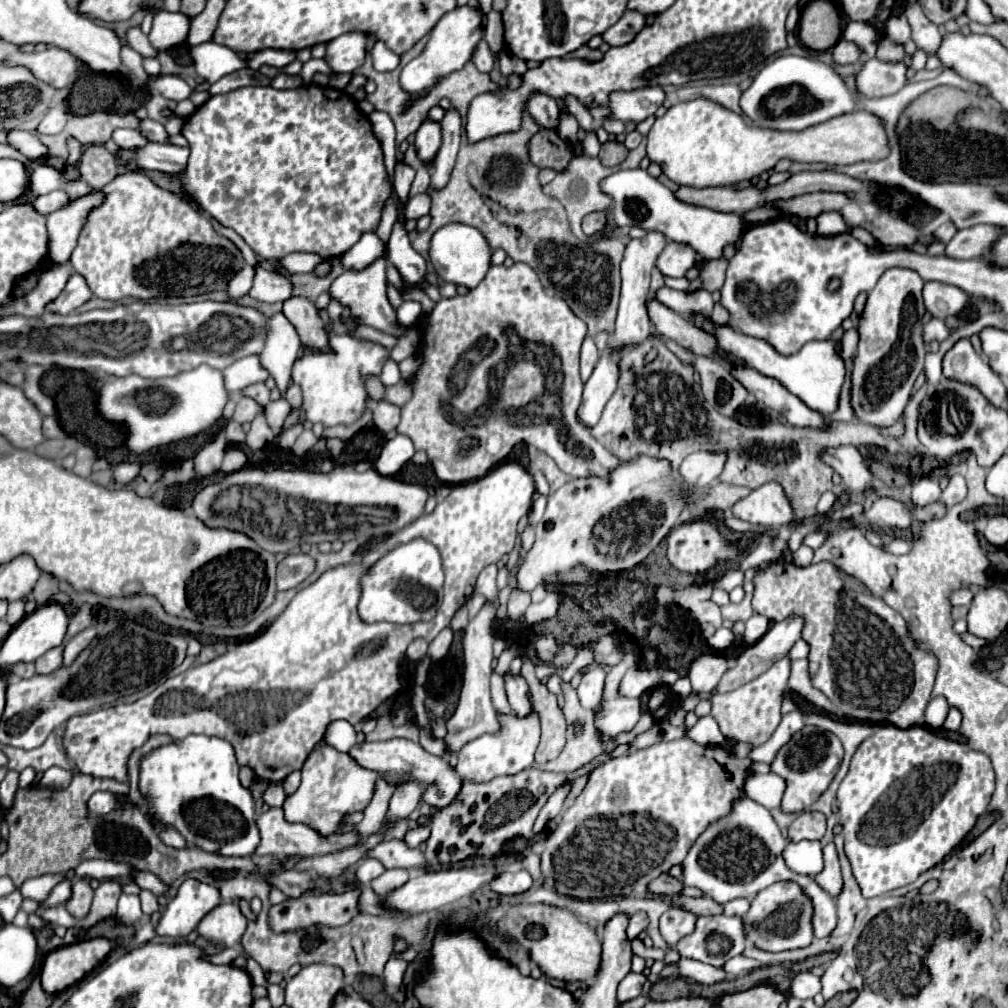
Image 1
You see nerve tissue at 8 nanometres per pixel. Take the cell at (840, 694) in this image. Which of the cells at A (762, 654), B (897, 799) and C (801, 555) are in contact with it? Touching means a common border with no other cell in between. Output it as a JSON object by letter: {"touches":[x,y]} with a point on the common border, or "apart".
{"A":{"touches":[793,615]},"B":{"touches":[898,726]},"C":{"touches":[799,565]}}

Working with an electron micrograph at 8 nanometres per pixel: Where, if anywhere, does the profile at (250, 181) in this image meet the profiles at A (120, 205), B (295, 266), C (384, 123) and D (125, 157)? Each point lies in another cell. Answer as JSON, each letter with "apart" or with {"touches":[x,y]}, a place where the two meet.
{"A":{"touches":[203,213]},"B":{"touches":[302,252]},"C":{"touches":[381,148]},"D":{"touches":[184,164]}}

